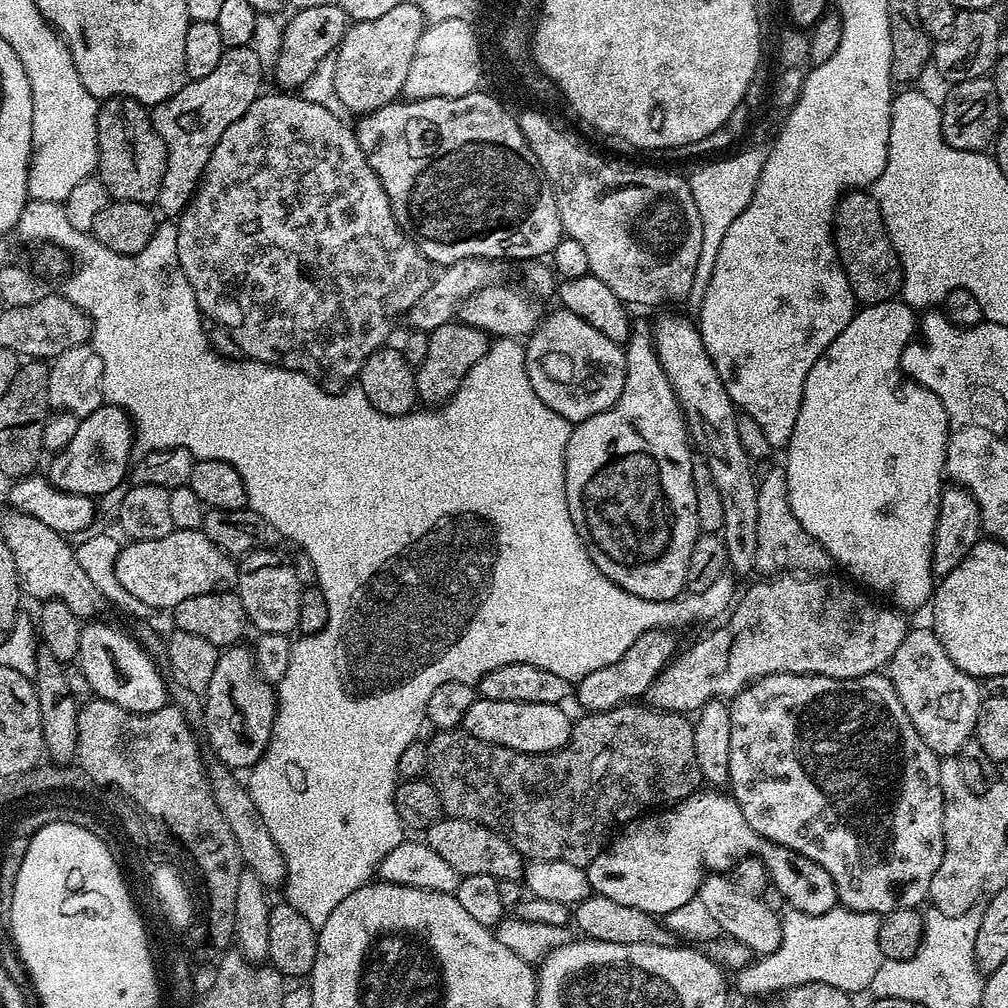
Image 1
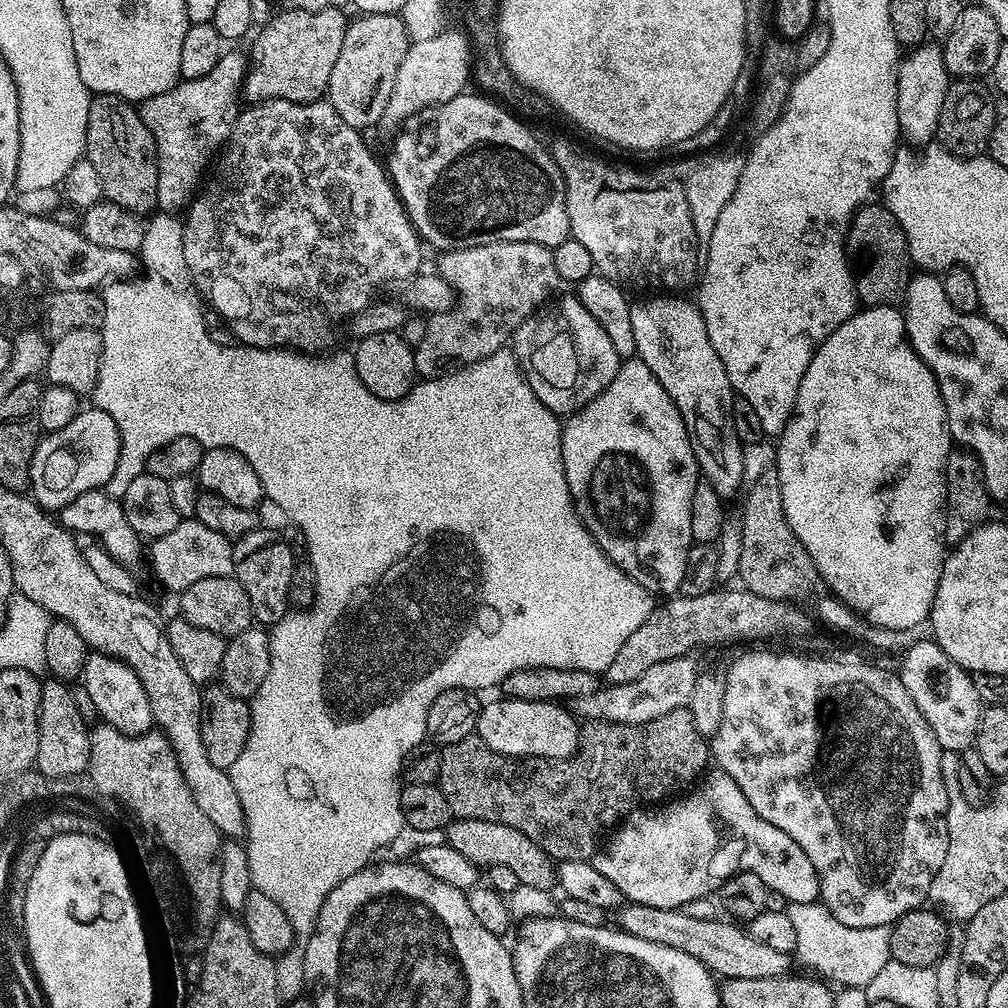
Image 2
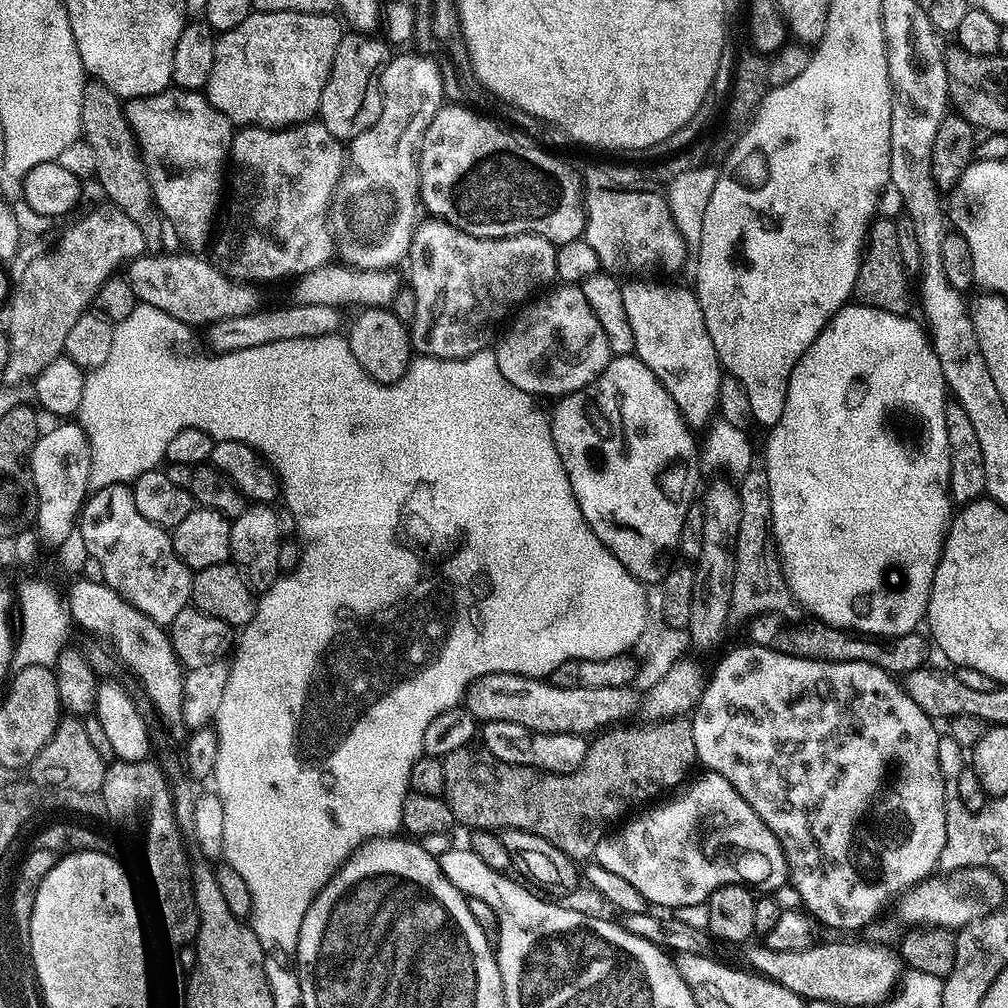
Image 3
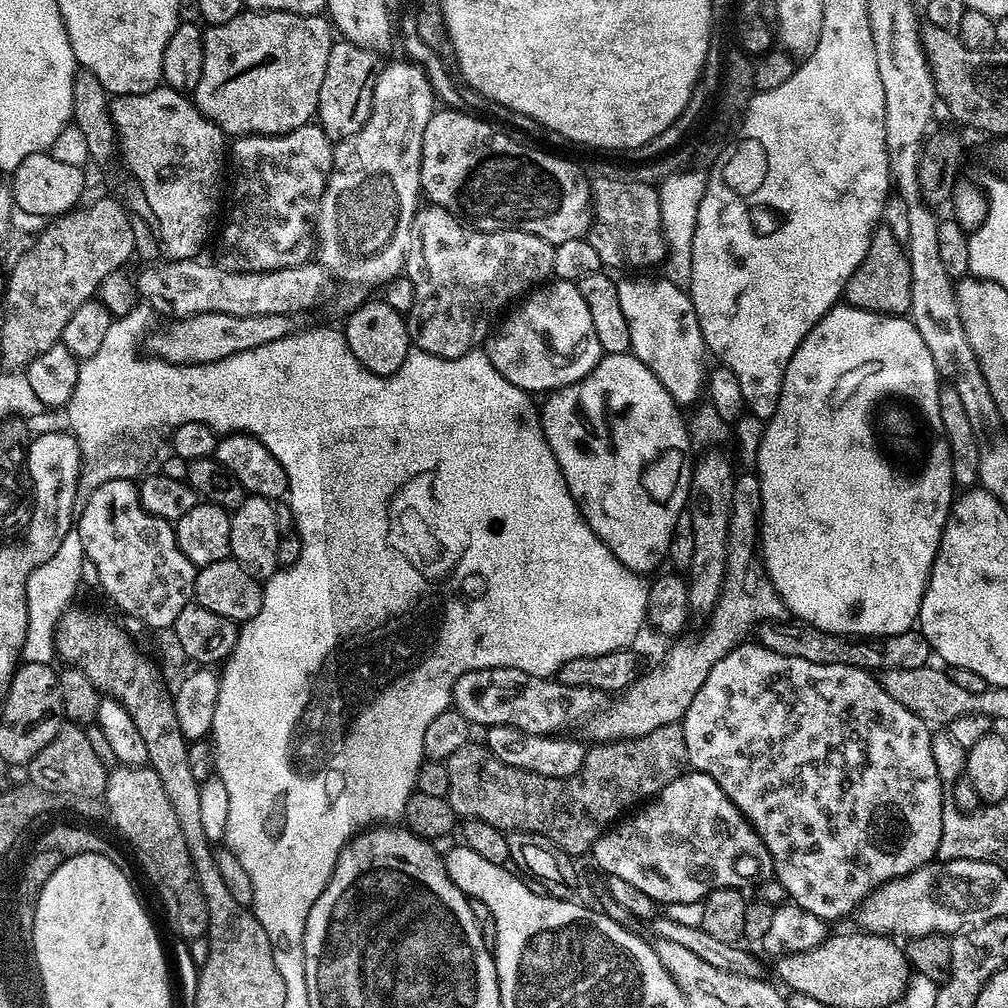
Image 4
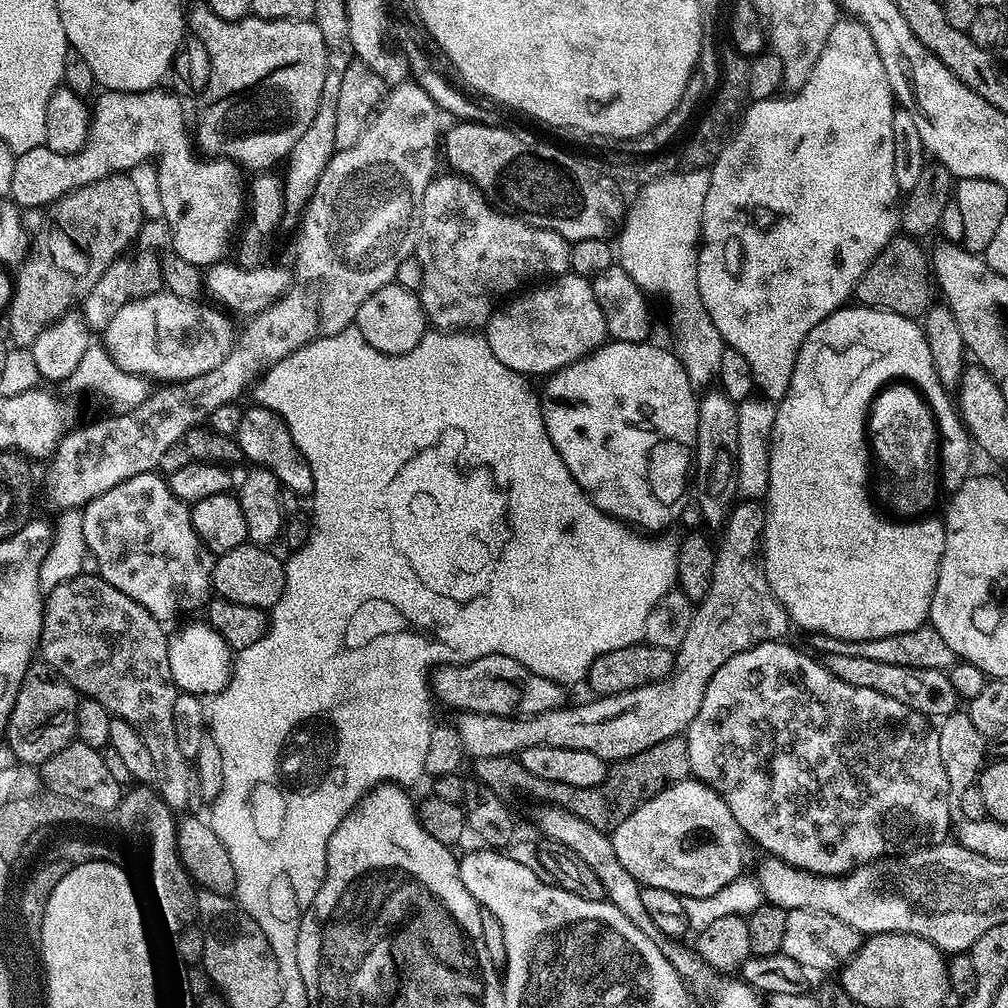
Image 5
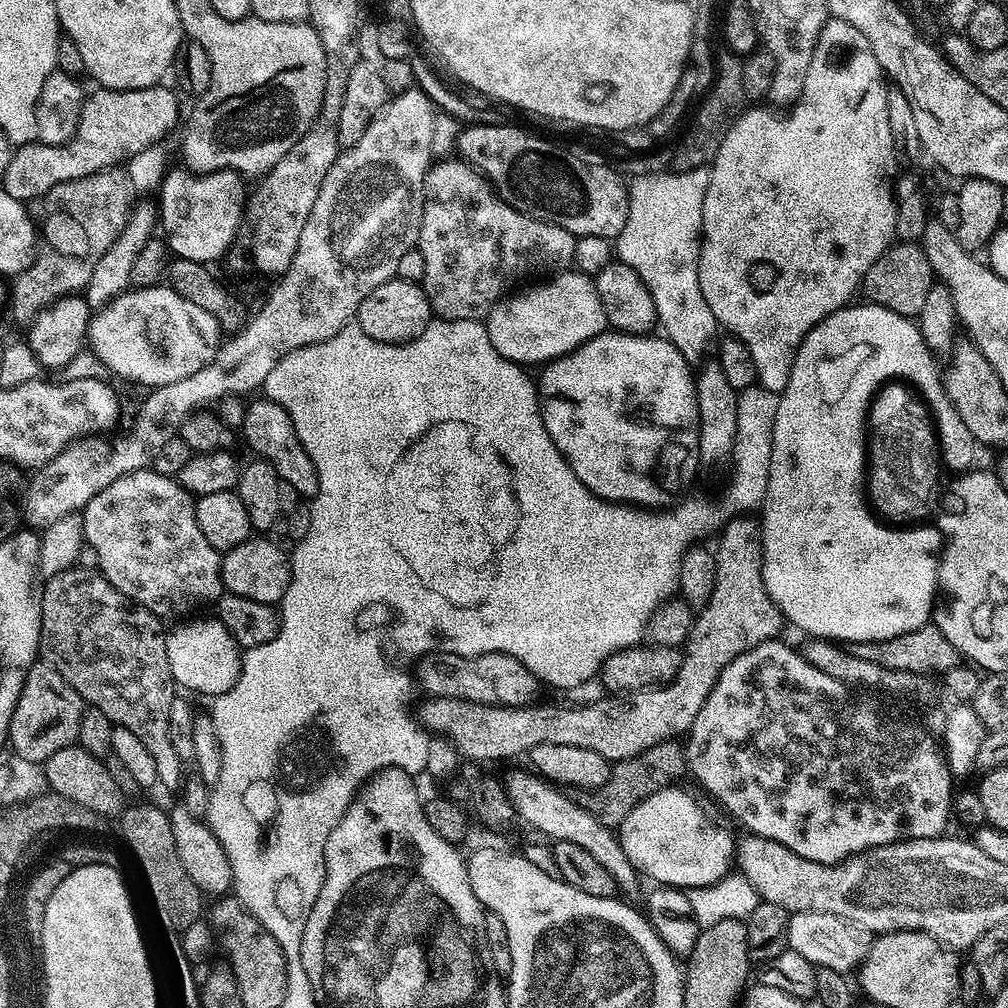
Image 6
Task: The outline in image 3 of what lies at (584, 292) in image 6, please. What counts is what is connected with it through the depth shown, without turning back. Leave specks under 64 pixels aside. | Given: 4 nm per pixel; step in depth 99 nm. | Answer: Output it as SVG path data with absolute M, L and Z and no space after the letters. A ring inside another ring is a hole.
M561 283L556 287L521 307L515 313L516 321L507 325L508 333L494 344L502 378L534 398L559 398L582 390L600 377L613 357L606 334L598 326L598 318L594 318L580 285Z

